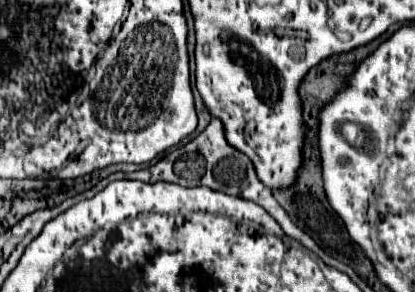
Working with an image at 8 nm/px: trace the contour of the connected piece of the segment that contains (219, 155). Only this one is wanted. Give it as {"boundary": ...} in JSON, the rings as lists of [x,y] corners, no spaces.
{"boundary":[[[212,119],[210,125],[192,141],[186,143],[186,147],[176,147],[170,153],[166,153],[160,161],[156,161],[154,165],[150,165],[148,169],[142,169],[136,173],[136,179],[146,181],[146,183],[156,183],[156,181],[172,181],[184,187],[198,187],[198,185],[206,185],[210,189],[216,191],[224,191],[228,195],[238,195],[244,199],[250,199],[258,205],[262,205],[284,229],[286,235],[298,239],[304,247],[308,247],[310,251],[318,253],[318,257],[324,255],[324,251],[318,247],[318,243],[314,243],[314,239],[310,235],[306,235],[292,219],[290,215],[286,215],[286,211],[282,211],[280,203],[274,199],[272,191],[260,183],[260,179],[256,177],[254,165],[250,163],[250,159],[246,155],[242,155],[238,149],[230,147],[230,143],[226,143],[226,135],[224,135],[224,127],[220,119]]]}

